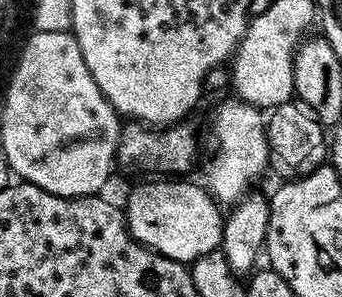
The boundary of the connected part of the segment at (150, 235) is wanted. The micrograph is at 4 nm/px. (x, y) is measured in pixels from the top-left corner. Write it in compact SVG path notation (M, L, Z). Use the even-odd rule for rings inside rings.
M147 179L144 185L139 185L127 197L125 216L127 229L140 241L146 249L165 255L174 261L190 263L198 257L204 257L216 252L223 244L224 214L214 197L207 192L202 184L194 185L191 179Z

